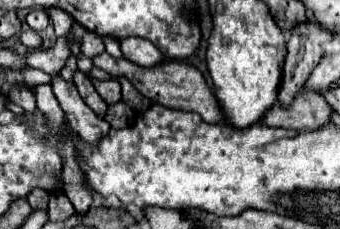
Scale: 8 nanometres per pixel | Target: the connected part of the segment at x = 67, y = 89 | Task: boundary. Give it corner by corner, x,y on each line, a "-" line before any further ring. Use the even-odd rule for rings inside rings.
54,76
52,80
52,90
66,114
68,124
72,126
72,130
86,142
98,142
102,136
108,134
110,124
96,116
80,98
76,86
72,82
64,82
60,76

